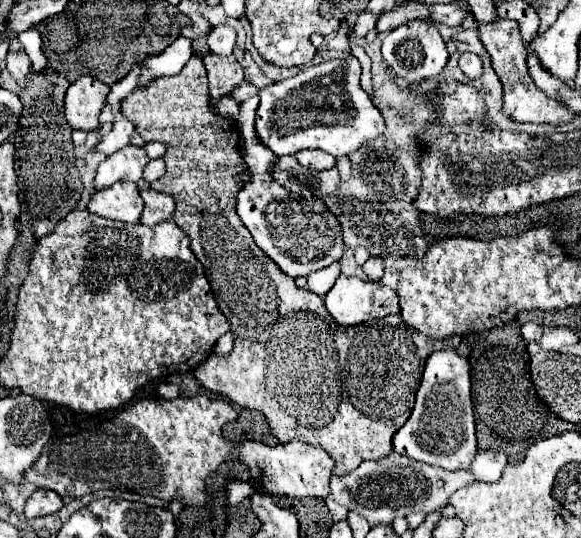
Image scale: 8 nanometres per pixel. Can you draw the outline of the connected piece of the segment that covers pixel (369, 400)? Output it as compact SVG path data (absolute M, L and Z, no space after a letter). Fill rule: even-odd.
M192 57L184 69L178 73L178 75L172 75L172 77L158 77L154 79L152 83L148 83L146 87L140 87L136 89L134 93L130 93L124 101L122 101L122 115L134 123L134 127L138 129L140 137L146 142L159 141L166 145L166 153L164 153L164 161L166 161L166 173L164 177L160 177L160 181L154 181L152 183L152 189L154 191L162 191L162 193L168 193L176 199L176 213L174 213L174 223L190 237L190 249L194 251L196 259L202 261L204 269L206 269L206 279L210 281L210 287L214 291L214 297L218 301L218 307L220 311L224 313L224 317L228 319L230 323L230 331L232 331L232 337L234 337L234 349L226 355L226 357L218 357L218 355L212 355L210 359L206 359L204 363L198 365L198 369L194 371L196 379L210 391L214 391L216 395L220 397L226 397L234 403L238 403L240 407L244 409L250 409L250 411L258 411L266 417L268 421L268 427L272 431L274 437L278 437L280 443L288 443L288 441L302 441L302 443L308 443L308 445L318 445L322 447L332 459L334 459L334 473L336 475L346 475L350 471L354 471L362 461L366 459L380 459L380 457L386 457L390 451L392 451L392 435L406 423L406 419L410 417L412 413L412 407L414 407L414 397L416 397L416 391L418 391L418 385L420 385L420 379L422 379L422 371L424 371L424 365L426 365L426 359L430 353L434 353L436 349L454 349L460 345L460 339L458 337L450 337L450 339L442 339L442 341L432 341L428 339L426 335L414 331L412 327L404 325L402 317L400 315L388 315L380 321L370 321L370 323L364 323L364 325L354 325L354 327L346 327L346 325L336 325L336 321L332 321L332 317L326 313L324 309L324 301L320 295L308 291L308 289L300 289L296 287L294 279L288 277L286 273L280 271L280 267L276 263L270 261L270 257L266 257L262 253L262 249L252 241L252 235L248 233L248 229L244 227L244 223L240 221L238 213L236 213L236 193L242 189L238 177L244 173L246 169L246 163L242 159L242 153L240 153L240 137L238 137L238 129L236 129L236 123L232 119L224 119L220 117L216 111L210 109L210 97L208 97L208 77L204 73L204 63L200 57Z

